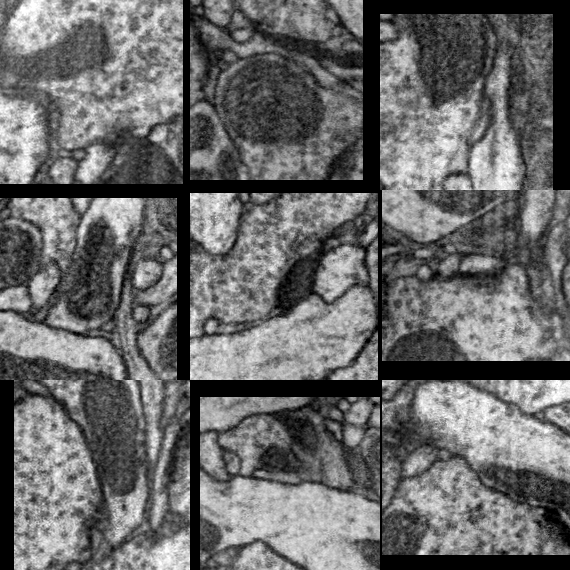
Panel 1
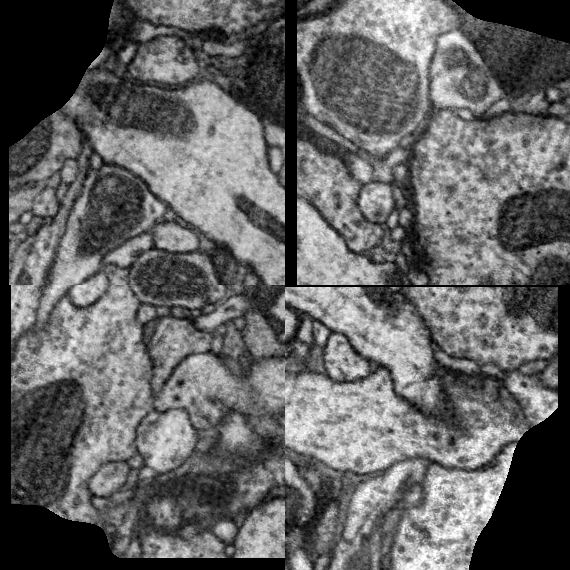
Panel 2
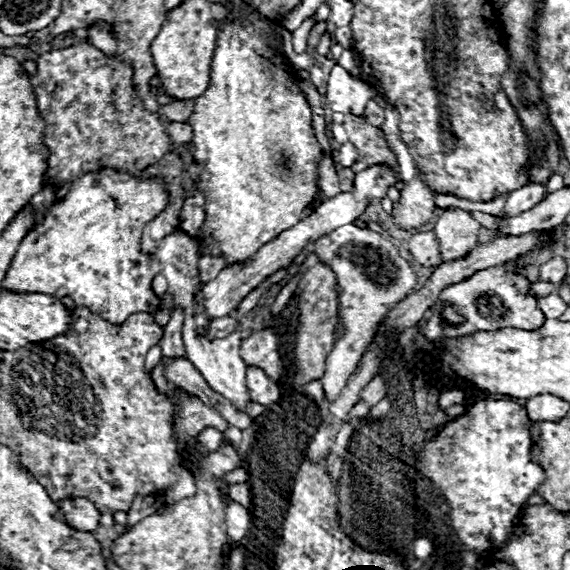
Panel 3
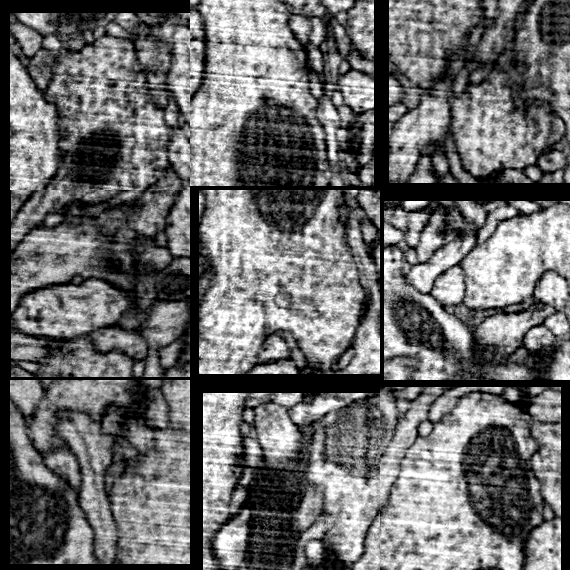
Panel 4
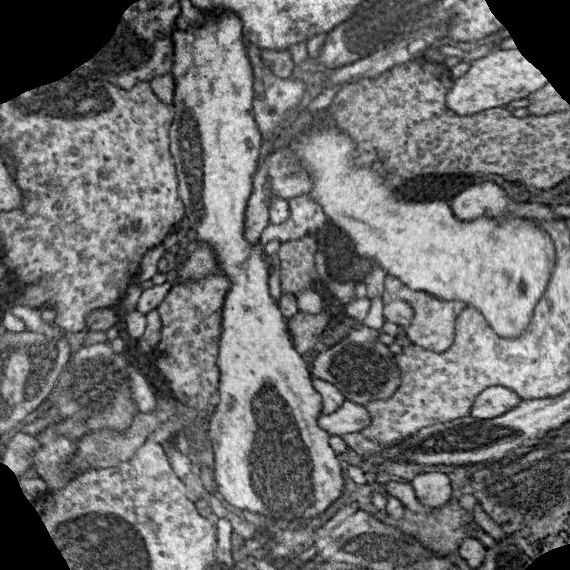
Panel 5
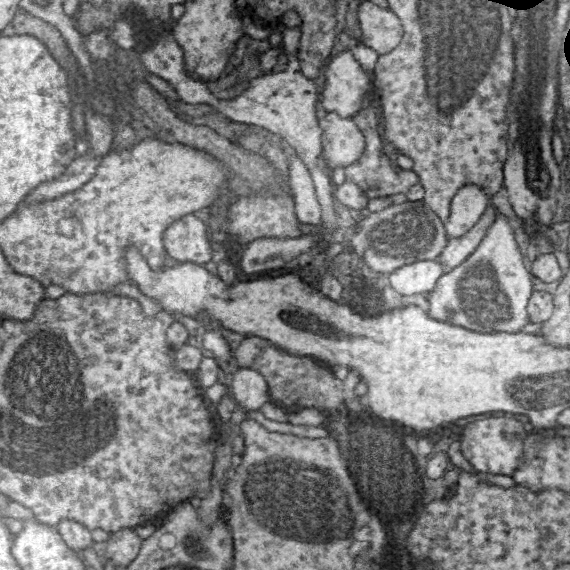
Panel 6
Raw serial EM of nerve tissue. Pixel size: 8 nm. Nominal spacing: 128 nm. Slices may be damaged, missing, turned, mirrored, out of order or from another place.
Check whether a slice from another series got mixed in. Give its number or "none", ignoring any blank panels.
none

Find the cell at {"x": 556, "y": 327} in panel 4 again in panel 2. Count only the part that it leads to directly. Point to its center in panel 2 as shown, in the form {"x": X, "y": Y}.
{"x": 69, "y": 172}

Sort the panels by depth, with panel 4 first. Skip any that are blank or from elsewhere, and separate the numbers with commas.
4, 3, 6, 2, 1, 5

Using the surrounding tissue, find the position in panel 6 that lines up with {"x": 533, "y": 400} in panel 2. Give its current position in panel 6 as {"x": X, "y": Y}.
{"x": 1, "y": 276}

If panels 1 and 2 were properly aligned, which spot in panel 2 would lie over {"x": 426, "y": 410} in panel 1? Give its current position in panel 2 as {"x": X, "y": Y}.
{"x": 477, "y": 421}

